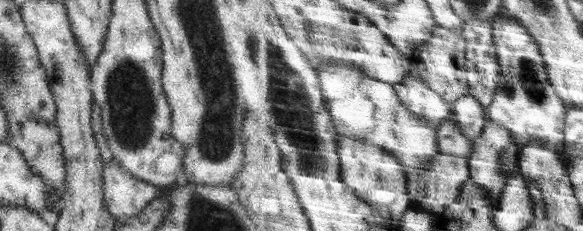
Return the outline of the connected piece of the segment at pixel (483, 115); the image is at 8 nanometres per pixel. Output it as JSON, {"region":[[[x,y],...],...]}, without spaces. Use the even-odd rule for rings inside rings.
{"region":[[[470,91],[454,104],[455,121],[460,124],[467,137],[476,139],[484,134],[486,125],[491,119],[485,106],[469,93]]]}

